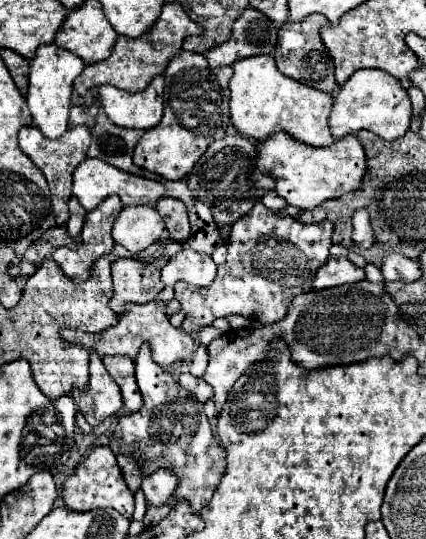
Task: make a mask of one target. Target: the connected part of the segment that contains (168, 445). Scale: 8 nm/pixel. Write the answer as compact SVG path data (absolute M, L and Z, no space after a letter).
M146 343L140 347L134 363L144 405L138 413L130 413L118 421L116 433L110 437L110 449L114 451L124 481L132 493L140 489L144 477L158 469L168 469L178 477L176 491L168 505L174 507L178 501L186 501L192 507L192 513L200 515L226 471L226 451L212 435L204 405L182 389L168 371L152 361Z

